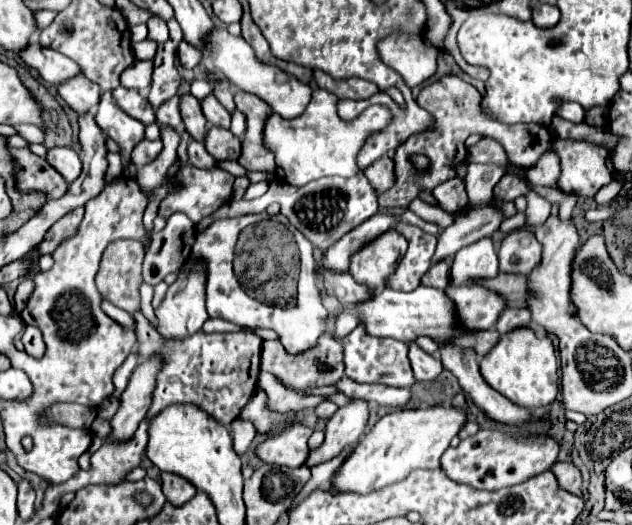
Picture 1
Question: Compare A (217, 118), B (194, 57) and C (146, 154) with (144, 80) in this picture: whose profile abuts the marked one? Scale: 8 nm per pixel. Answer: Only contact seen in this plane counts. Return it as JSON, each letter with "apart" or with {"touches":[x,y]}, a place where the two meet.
{"A":"apart","B":"apart","C":"apart"}

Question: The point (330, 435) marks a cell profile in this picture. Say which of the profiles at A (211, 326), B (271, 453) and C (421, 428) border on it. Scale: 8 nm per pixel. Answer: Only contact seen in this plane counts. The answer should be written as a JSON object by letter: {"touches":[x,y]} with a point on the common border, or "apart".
{"A":"apart","B":{"touches":[307,456]},"C":{"touches":[359,438]}}

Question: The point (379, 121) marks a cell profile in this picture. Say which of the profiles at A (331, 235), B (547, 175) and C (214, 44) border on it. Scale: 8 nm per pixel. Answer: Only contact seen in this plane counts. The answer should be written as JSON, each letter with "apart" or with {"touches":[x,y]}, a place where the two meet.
{"A":{"touches":[316,179]},"B":"apart","C":{"touches":[298,115]}}

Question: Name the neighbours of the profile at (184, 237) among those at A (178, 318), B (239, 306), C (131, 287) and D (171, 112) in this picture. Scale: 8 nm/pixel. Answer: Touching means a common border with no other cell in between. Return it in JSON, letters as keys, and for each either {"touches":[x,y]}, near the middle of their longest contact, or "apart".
{"A":{"touches":[182,265]},"B":{"touches":[192,245]},"C":{"touches":[142,266]},"D":"apart"}

